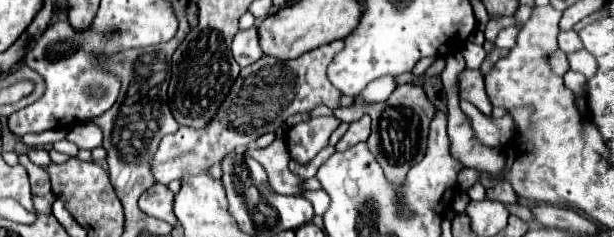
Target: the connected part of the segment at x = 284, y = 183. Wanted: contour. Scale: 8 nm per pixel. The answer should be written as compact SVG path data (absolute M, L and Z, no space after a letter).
M276 136L276 140L268 146L268 148L254 148L248 150L250 156L254 156L264 170L268 172L268 180L270 186L284 196L302 196L306 190L302 188L304 178L300 178L298 174L288 170L288 162L290 162L290 154L286 152L286 144L280 136Z

